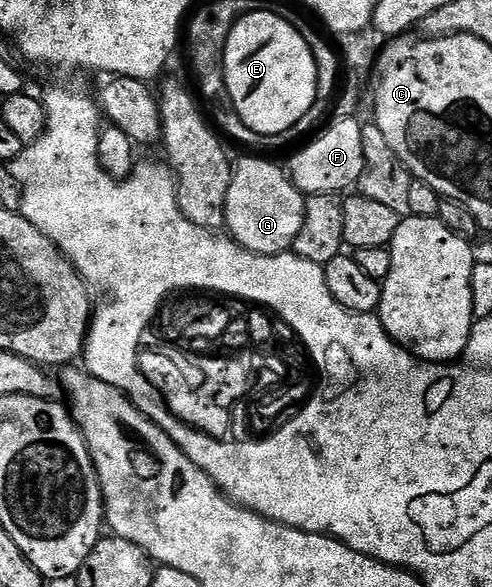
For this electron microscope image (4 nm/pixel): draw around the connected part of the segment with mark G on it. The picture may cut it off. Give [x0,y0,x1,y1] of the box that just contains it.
[225,155,306,257]

